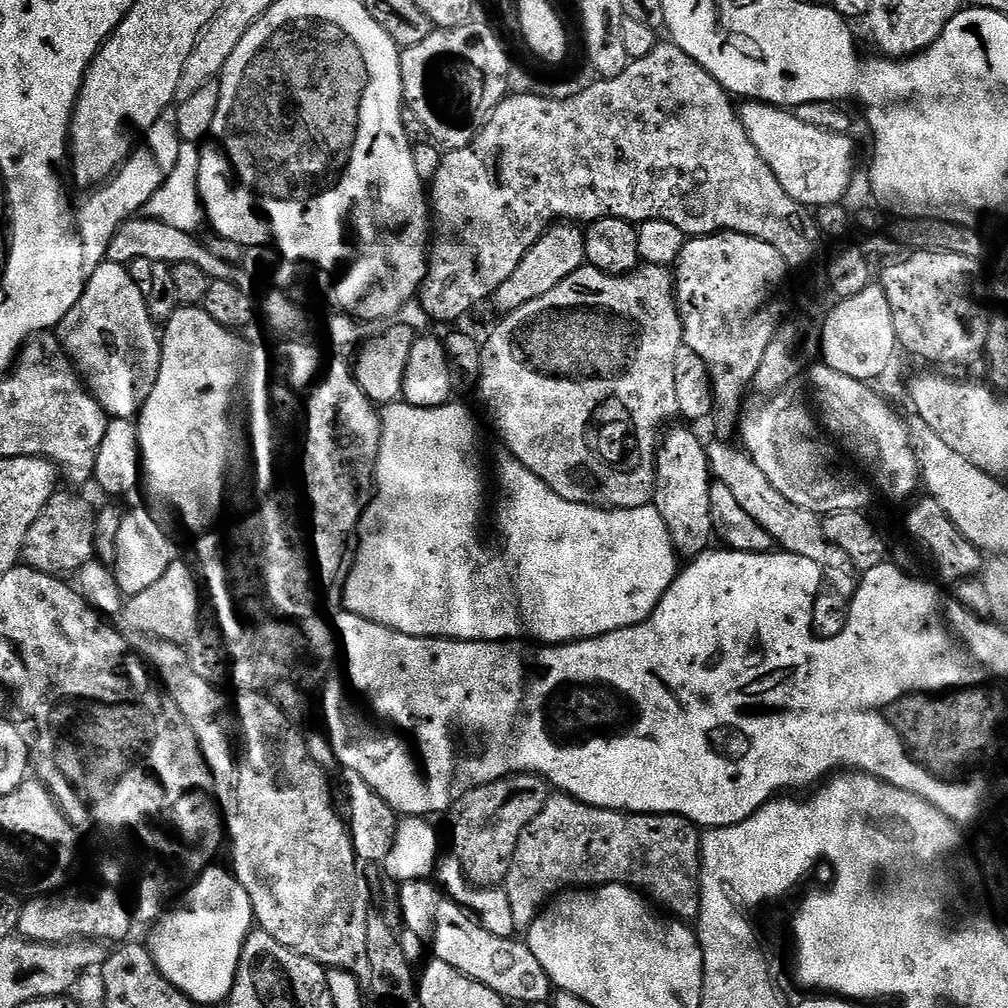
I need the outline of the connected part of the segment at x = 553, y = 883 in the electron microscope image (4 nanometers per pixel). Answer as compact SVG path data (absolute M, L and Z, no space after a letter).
M549 795L542 814L522 830L508 879L502 887L510 898L514 926L526 930L544 911L557 894L565 890L587 890L602 884L625 884L634 888L649 901L661 904L665 913L681 922L692 922L700 915L700 837L701 829L685 816L653 814L651 812L615 812L595 808L572 796Z

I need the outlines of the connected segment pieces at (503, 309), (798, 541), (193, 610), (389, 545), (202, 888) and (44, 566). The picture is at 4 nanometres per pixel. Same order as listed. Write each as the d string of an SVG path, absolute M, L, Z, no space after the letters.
M557 222L545 232L544 237L518 262L518 270L498 286L494 297L496 308L500 314L507 314L526 306L526 302L534 302L534 298L542 298L542 294L550 294L558 282L570 278L577 270L585 267L584 251L586 250L585 229L572 222Z
M714 440L714 443L710 442L707 445L708 465L713 477L724 482L733 491L734 498L742 505L742 510L750 514L754 522L762 526L762 530L772 535L773 541L783 551L798 554L802 558L810 558L810 562L821 562L820 544L822 545L824 540L823 519L817 513L790 502L786 494L778 494L778 490L774 490L766 474L758 470L757 464L753 462L747 451L738 446L737 449L728 443L730 442Z
M173 562L166 574L162 574L162 578L154 582L154 586L142 590L142 594L134 594L125 599L118 617L118 624L121 624L119 627L125 633L152 636L156 640L174 642L181 646L187 645L196 634L198 619L202 614L202 588L198 583L197 573L189 565L188 569L180 563Z
M397 402L387 405L383 409L380 421L384 429L382 430L382 442L380 443L380 453L378 454L378 462L376 463L376 482L372 493L372 500L368 504L368 509L364 511L364 517L360 519L358 529L358 539L354 544L354 555L352 558L352 569L348 575L348 581L344 587L344 595L342 597L343 611L353 612L367 620L376 620L382 626L386 626L390 630L398 630L402 634L410 634L411 636L435 636L437 640L495 640L497 642L535 642L540 646L555 646L557 644L572 644L576 640L589 640L595 636L605 636L614 630L622 630L629 628L635 624L641 624L642 621L648 619L656 607L660 604L660 599L666 594L666 590L675 582L678 575L678 567L676 568L676 560L678 561L678 553L672 539L670 538L670 530L666 526L666 522L662 522L662 514L654 506L646 508L591 508L585 504L578 502L570 502L566 498L562 498L558 494L554 494L554 490L550 490L550 486L546 486L546 482L542 482L542 478L538 478L538 474L534 474L530 470L526 470L526 466L522 466L522 462L518 462L507 450L499 450L500 452L488 452L483 456L480 453L480 432L476 429L476 420L457 402L449 402L440 408L419 408L418 406L410 406L403 402Z
M209 866L196 877L187 889L188 897L181 908L165 911L152 932L150 951L158 970L182 994L186 994L198 1006L204 1004L223 1005L232 992L242 946L254 931L254 917L250 906L250 894L242 890L236 877L227 867Z
M64 490L56 491L50 502L46 502L42 514L38 514L34 526L30 526L30 534L26 534L23 563L48 576L68 578L79 572L82 566L89 564L95 557L96 513L97 509L91 508L82 497Z

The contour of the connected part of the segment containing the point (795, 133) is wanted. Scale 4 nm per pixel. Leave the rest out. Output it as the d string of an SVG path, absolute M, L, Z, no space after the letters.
M749 100L743 104L738 110L743 128L758 150L762 162L766 162L770 170L774 170L774 178L782 182L782 190L786 190L790 198L794 198L809 210L827 204L839 204L845 199L843 196L852 184L852 171L856 168L856 144L851 140L851 135L832 133L830 130L819 129L818 126L807 125L796 117L795 111L778 108L774 104L761 104L759 101Z

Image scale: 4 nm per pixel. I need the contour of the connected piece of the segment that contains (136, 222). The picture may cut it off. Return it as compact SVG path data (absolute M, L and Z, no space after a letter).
M135 216L132 219L127 220L116 232L114 238L111 239L110 246L107 248L107 261L114 264L123 264L127 266L130 261L137 260L138 258L146 258L152 263L163 263L169 266L175 266L178 264L190 264L201 267L202 272L206 273L209 281L226 281L235 282L240 288L248 288L250 284L250 277L241 270L237 265L223 262L220 258L210 254L207 245L203 244L202 240L197 239L198 236L191 232L178 230L167 224L162 224L160 221L156 221L147 216Z

